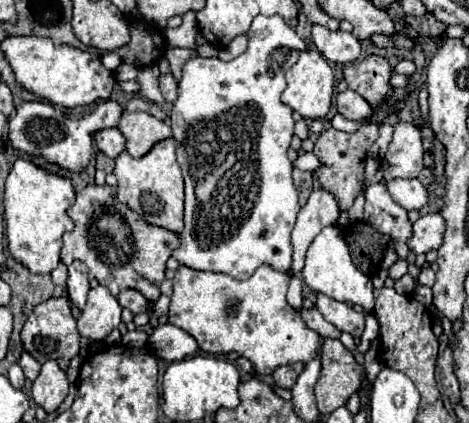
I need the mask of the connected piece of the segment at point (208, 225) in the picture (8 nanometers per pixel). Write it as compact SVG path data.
M256 16L252 20L252 26L248 30L248 48L244 54L240 54L238 58L230 60L230 62L222 62L220 58L192 58L184 64L182 70L182 80L178 86L178 98L174 102L170 120L172 120L172 136L176 140L176 156L178 156L178 164L182 168L182 176L186 182L186 210L184 210L184 230L180 232L180 246L172 252L172 256L184 264L190 266L194 270L208 270L208 272L222 272L228 274L236 280L246 280L254 274L254 270L262 264L272 266L278 272L288 272L290 264L292 264L292 244L290 244L290 232L296 224L296 214L300 210L298 204L298 190L292 182L292 164L288 160L288 148L290 148L290 140L294 134L294 118L292 118L292 110L286 108L280 100L284 88L286 88L286 66L288 66L288 56L290 56L290 66L298 60L298 52L306 50L306 44L302 38L298 38L298 34L294 32L292 26L288 26L280 16Z

